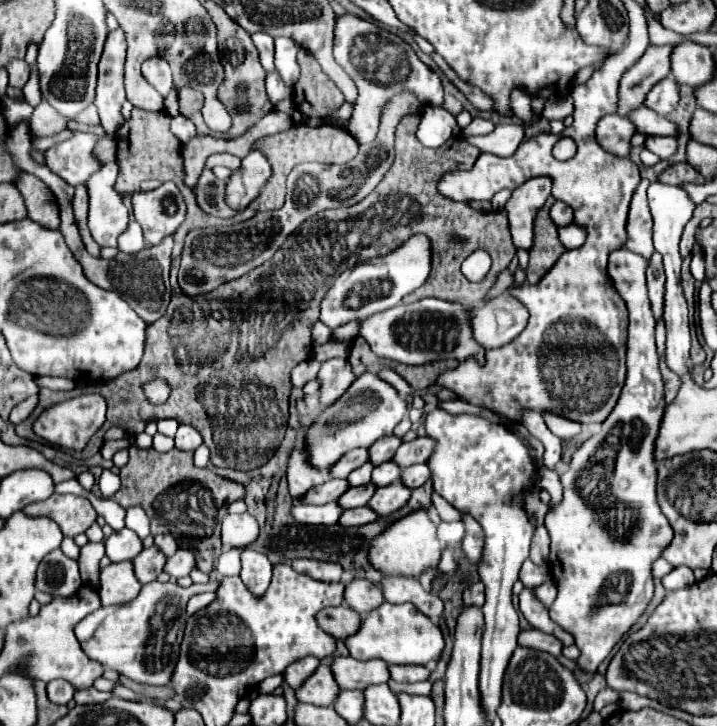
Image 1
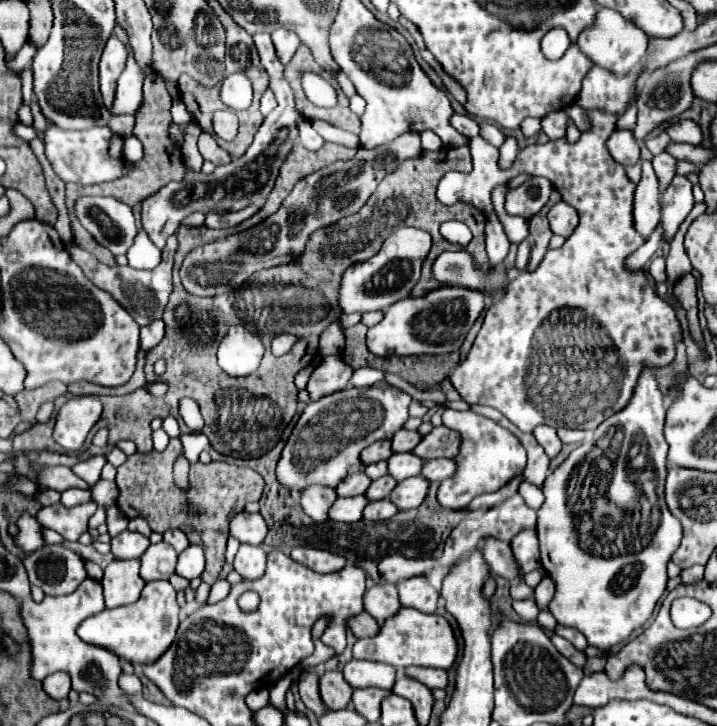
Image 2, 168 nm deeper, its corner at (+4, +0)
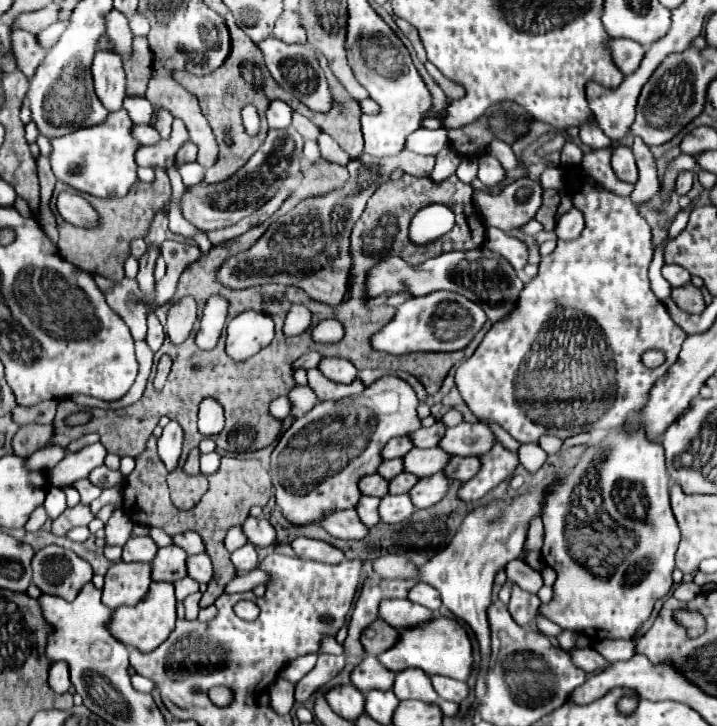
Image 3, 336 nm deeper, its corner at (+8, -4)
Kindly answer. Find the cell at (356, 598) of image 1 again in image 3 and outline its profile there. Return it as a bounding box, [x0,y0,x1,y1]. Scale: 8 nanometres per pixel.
[378,599,432,631]

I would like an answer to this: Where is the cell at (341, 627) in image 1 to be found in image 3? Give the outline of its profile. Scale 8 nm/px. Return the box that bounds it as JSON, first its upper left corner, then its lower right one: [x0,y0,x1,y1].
[362,621,398,655]

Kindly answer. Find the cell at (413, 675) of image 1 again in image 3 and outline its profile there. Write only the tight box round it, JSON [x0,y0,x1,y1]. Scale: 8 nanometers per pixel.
[430,675,468,703]

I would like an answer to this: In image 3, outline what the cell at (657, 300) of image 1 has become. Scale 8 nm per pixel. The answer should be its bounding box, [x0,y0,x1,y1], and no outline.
[662,265,690,287]

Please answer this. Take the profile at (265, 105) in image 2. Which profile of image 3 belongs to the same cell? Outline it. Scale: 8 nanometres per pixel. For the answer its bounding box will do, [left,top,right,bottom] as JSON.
[266,99,292,129]

